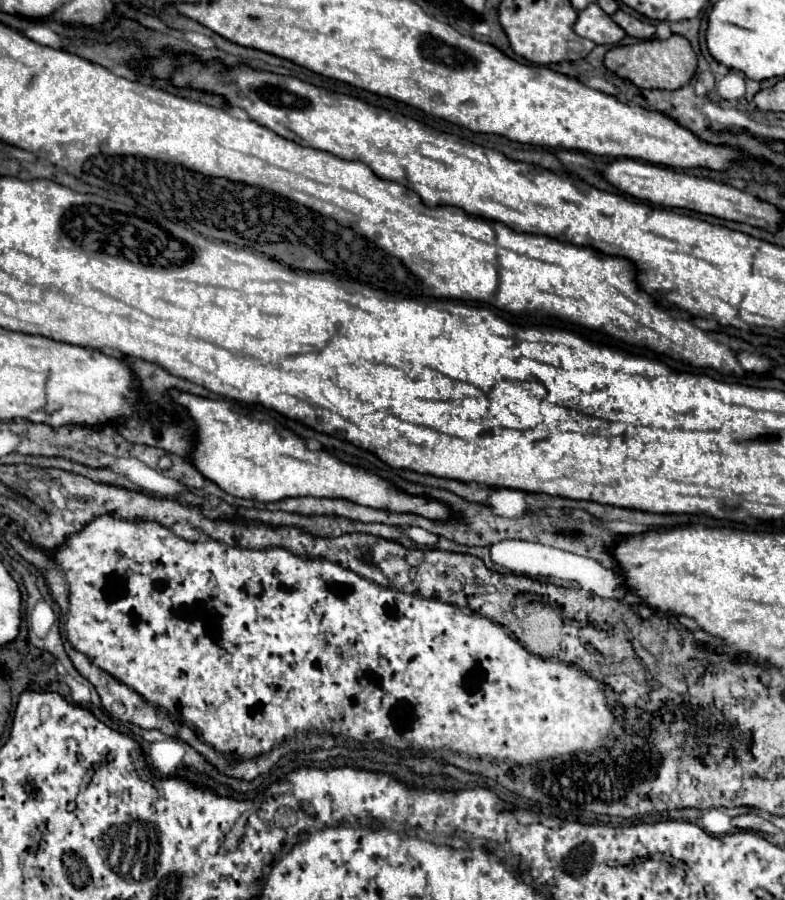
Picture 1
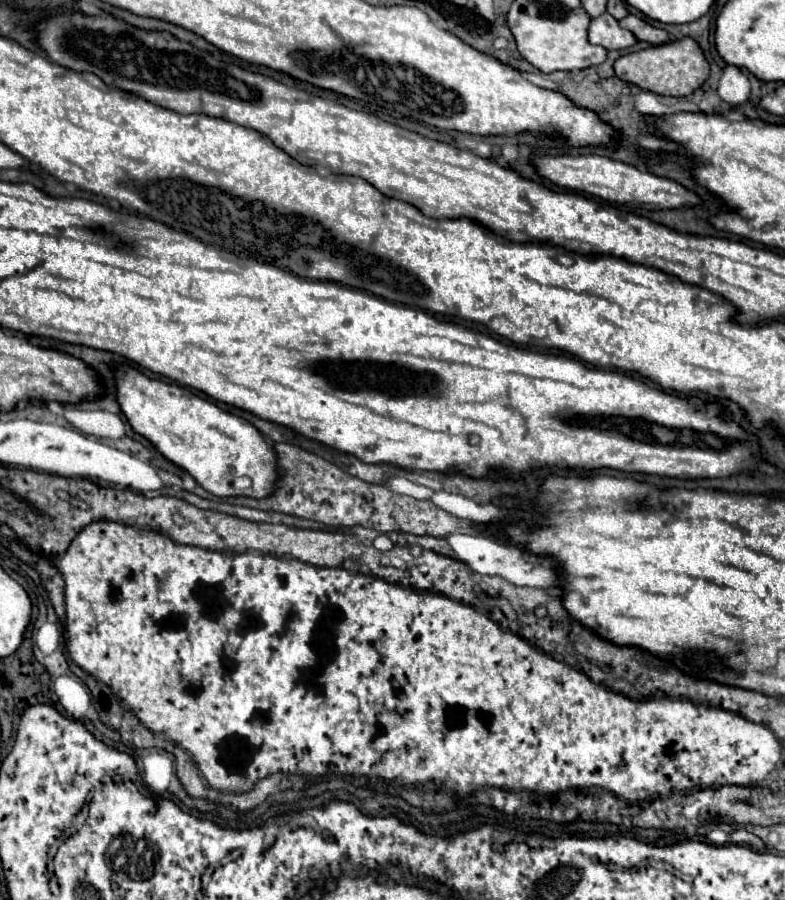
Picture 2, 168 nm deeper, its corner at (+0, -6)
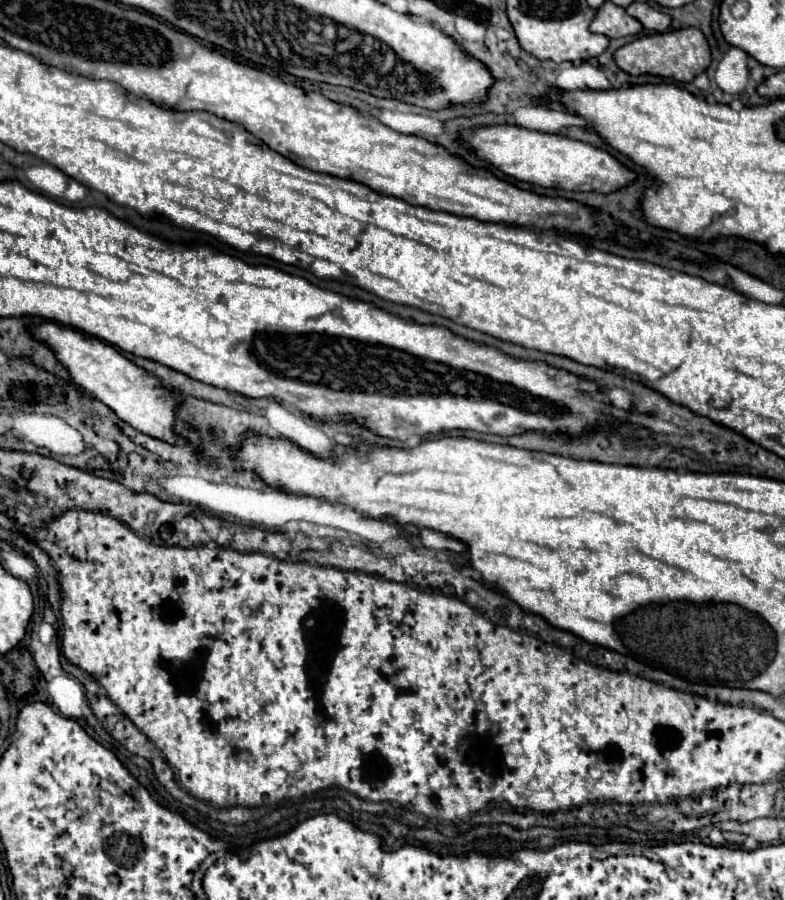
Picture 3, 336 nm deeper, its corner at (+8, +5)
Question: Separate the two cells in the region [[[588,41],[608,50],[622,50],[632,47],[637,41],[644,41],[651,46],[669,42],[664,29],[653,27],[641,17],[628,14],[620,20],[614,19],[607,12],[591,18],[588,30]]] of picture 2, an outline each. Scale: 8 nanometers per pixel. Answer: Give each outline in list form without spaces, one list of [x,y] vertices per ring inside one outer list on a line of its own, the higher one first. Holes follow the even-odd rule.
[[[607,12],[591,18],[587,36],[590,44],[604,47],[607,51],[627,49],[637,43],[633,33],[620,27],[619,20]]]
[[[628,14],[619,20],[620,27],[633,33],[637,41],[644,41],[651,46],[663,45],[669,42],[668,33],[664,29],[653,27],[641,17]]]

